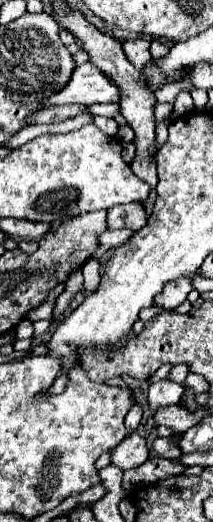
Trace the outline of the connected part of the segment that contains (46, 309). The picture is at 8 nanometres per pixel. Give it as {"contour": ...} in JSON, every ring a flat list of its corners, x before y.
{"contour":[[66,281,63,282,63,284,59,284,57,288,54,288,50,292,47,302,43,303,39,308,31,310,31,312,27,315,27,318,29,318,32,322,37,320,51,320,53,308,55,307,55,300,57,299,57,296,65,290,65,284]]}

